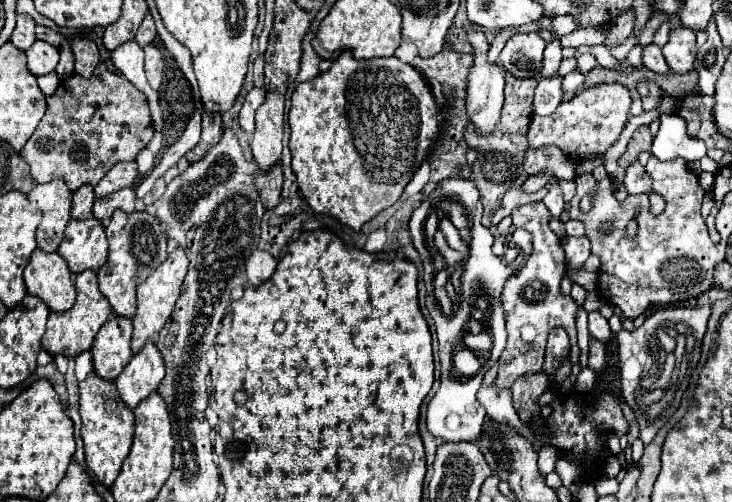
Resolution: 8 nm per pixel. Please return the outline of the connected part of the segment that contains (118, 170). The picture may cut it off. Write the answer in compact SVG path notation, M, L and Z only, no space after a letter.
M118 162L102 180L100 184L94 188L96 198L104 198L112 192L118 192L122 188L130 188L136 180L138 172L136 172L136 162Z

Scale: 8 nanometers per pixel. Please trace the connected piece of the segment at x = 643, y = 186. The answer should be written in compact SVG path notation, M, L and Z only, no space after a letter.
M634 162L626 168L626 176L624 176L624 186L628 190L628 194L642 194L642 192L652 192L652 178L648 176L648 172L644 170L642 164Z

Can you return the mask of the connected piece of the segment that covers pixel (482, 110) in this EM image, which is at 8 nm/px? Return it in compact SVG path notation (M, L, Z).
M470 32L468 34L470 44L474 46L474 66L468 72L468 88L466 88L466 110L470 122L476 124L476 128L486 134L494 128L494 122L498 122L498 112L502 110L504 102L504 68L498 64L488 62L488 50L490 44L482 32Z

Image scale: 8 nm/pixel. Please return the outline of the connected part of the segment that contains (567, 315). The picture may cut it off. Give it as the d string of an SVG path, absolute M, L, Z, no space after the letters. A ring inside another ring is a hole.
M532 202L516 208L512 212L512 220L516 228L524 228L532 232L534 252L528 258L528 262L508 278L502 294L504 304L504 316L506 316L506 332L508 332L508 344L500 356L500 370L496 378L496 386L510 388L516 378L528 372L540 372L544 364L544 348L548 332L556 326L564 328L570 336L570 362L578 362L578 344L576 344L576 302L570 296L562 296L560 292L560 280L566 272L566 260L564 260L564 248L560 238L550 230L548 220L550 212L542 202Z

